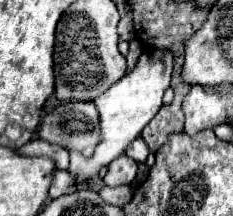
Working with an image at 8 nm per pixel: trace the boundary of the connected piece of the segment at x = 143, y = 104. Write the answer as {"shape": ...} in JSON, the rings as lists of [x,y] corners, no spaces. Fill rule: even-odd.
{"shape":[[[144,52],[132,72],[128,72],[124,78],[120,78],[116,84],[112,84],[104,94],[100,94],[94,104],[100,114],[100,142],[96,144],[96,150],[92,156],[82,156],[78,152],[70,154],[70,176],[72,182],[86,184],[94,176],[98,176],[100,168],[108,166],[112,160],[124,154],[130,140],[138,138],[144,126],[156,116],[156,112],[162,106],[162,94],[166,88],[170,88],[170,74],[172,74],[172,56],[166,52]]]}

